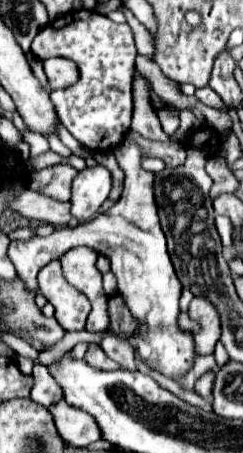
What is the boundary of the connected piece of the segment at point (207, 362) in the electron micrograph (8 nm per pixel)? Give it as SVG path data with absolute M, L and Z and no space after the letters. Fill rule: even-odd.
M210 354L210 356L196 356L196 362L194 362L194 370L190 370L190 376L186 378L186 384L184 384L184 388L188 388L188 390L192 390L194 388L194 382L204 374L204 372L208 372L208 370L214 370L216 368L216 360L214 360L214 356Z

